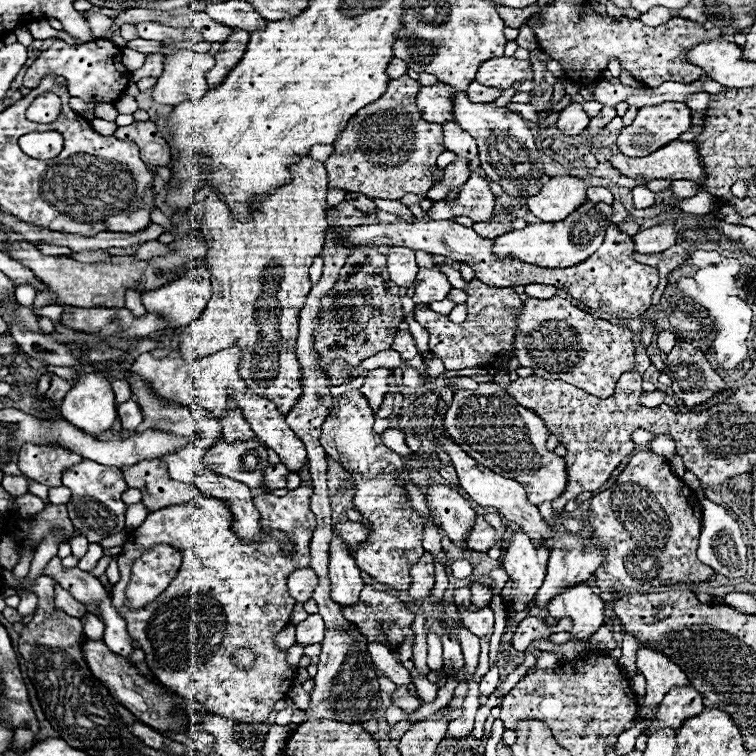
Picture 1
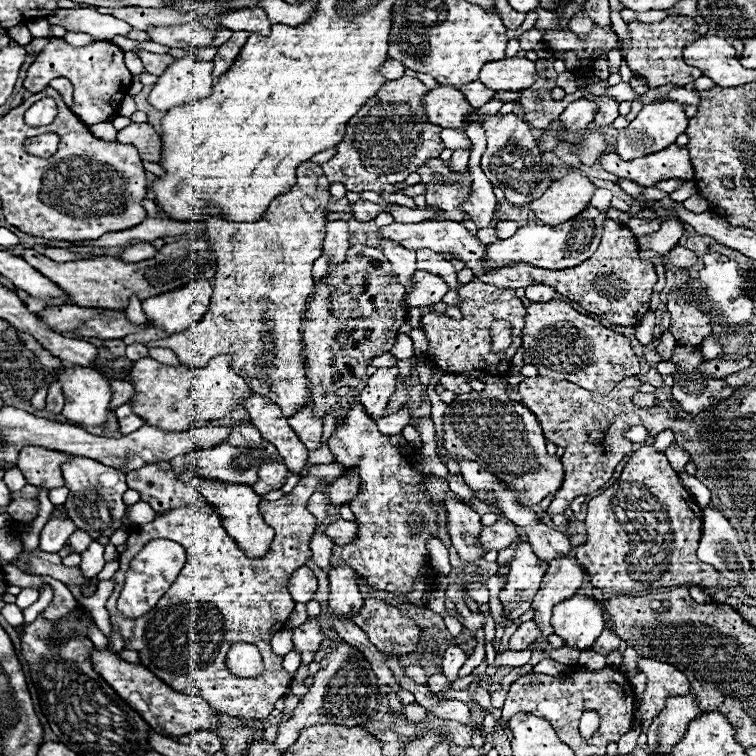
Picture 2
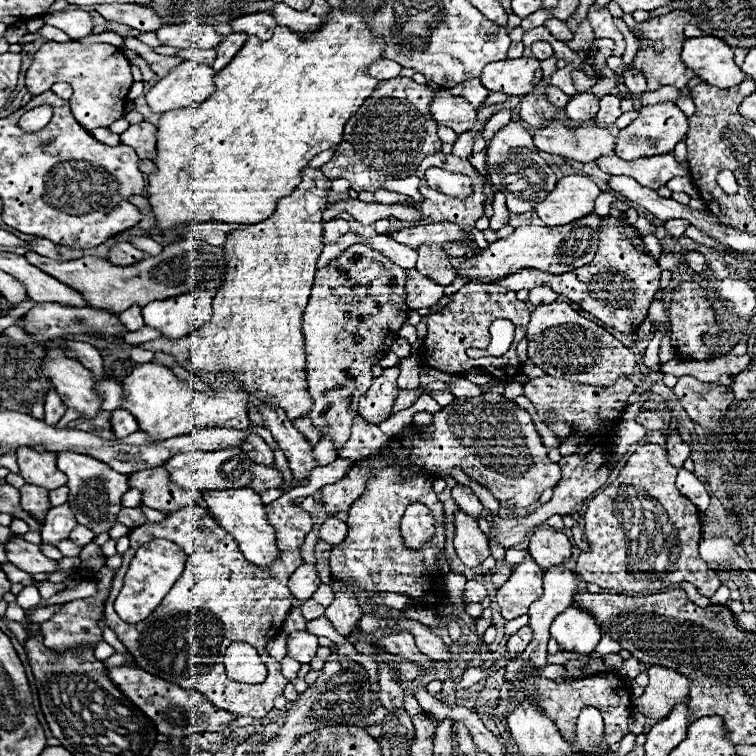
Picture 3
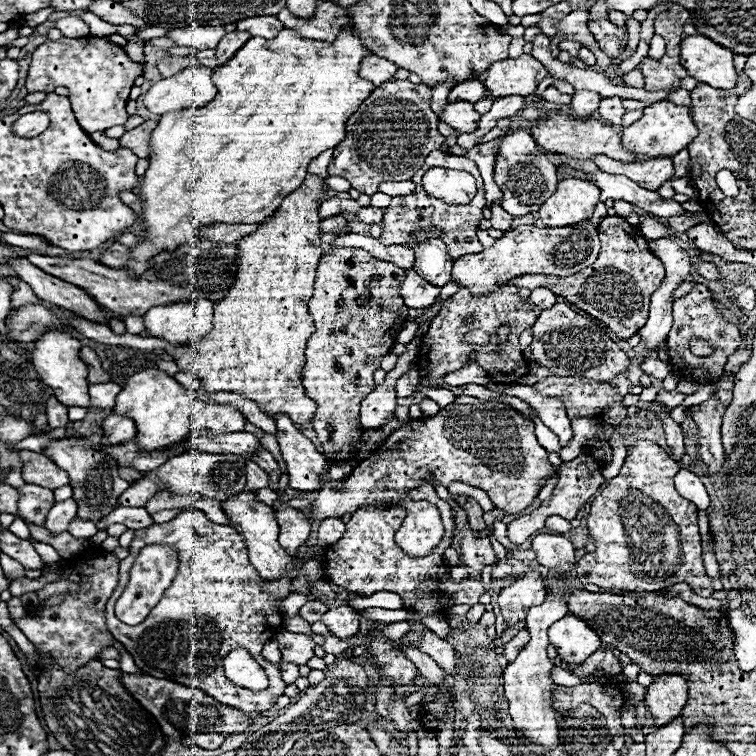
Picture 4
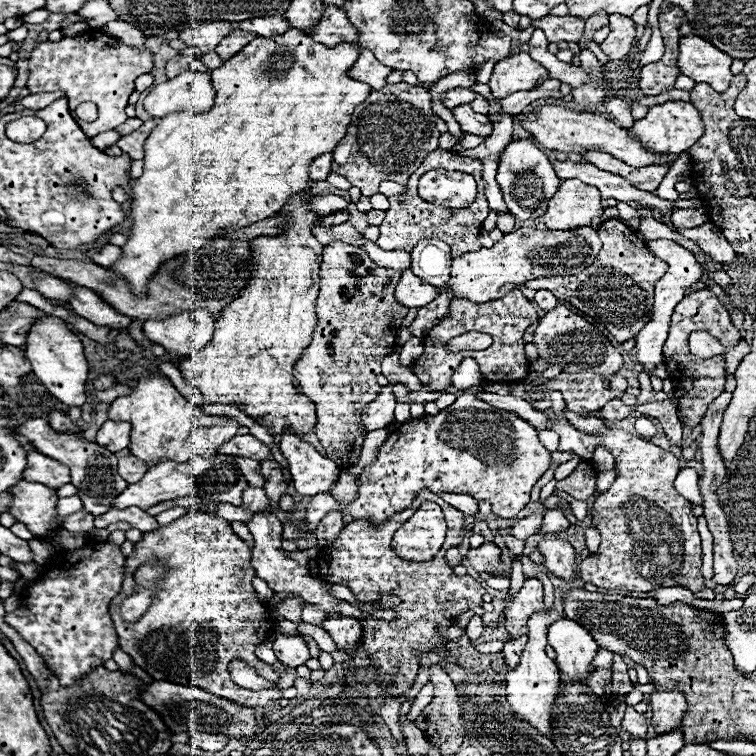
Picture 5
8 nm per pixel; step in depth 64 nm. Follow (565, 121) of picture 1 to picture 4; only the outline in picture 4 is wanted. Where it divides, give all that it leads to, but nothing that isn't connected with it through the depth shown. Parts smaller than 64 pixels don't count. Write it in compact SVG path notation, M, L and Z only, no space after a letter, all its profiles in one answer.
M576 90L572 98L572 116L584 118L590 116L592 112L598 110L602 96L598 92L588 92L588 90Z

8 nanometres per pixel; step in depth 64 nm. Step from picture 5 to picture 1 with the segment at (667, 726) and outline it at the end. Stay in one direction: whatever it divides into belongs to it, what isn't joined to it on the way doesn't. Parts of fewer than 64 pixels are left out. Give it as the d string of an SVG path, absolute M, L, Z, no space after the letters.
M640 648L636 656L638 670L646 676L646 694L640 700L640 706L644 708L656 708L662 704L664 696L674 688L674 686L686 686L688 678L674 662L670 662L666 656L658 654L652 648Z

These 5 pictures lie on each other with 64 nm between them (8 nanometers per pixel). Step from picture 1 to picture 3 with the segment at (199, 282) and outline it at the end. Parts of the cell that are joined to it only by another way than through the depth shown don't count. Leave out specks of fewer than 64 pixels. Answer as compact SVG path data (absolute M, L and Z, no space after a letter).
M190 292L168 300L156 300L142 308L146 326L158 330L164 338L186 338L212 318L210 292Z

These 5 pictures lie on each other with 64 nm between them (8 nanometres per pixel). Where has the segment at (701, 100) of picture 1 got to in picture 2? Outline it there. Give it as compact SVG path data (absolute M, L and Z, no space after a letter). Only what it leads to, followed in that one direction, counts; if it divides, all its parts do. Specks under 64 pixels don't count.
M674 88L674 90L670 92L670 96L672 96L672 100L676 100L676 102L680 102L680 104L694 104L694 106L698 106L698 102L700 102L696 90Z

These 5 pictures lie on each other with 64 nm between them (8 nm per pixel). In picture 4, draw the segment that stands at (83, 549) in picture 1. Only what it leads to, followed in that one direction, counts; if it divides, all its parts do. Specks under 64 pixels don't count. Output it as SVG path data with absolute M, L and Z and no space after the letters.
M78 516L68 524L68 532L74 536L74 538L82 538L82 540L88 540L88 538L92 538L96 532L98 532L98 528L94 526L94 522L90 522L90 520L80 520Z

